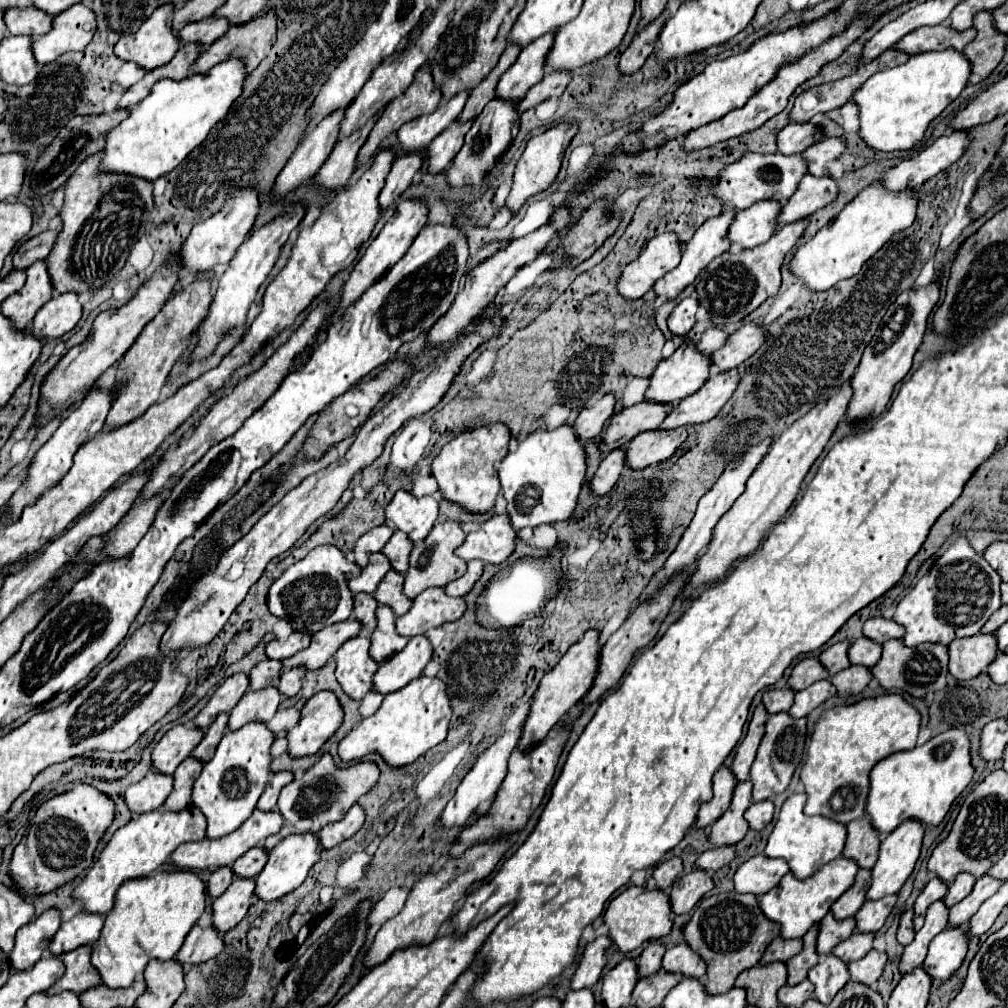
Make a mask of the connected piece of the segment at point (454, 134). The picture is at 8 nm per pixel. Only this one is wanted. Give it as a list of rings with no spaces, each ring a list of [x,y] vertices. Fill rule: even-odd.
[[[451,124],[445,132],[441,132],[441,136],[437,136],[437,140],[433,140],[433,144],[429,144],[429,174],[439,174],[451,164],[455,154],[461,150],[463,138],[469,128],[471,124]]]

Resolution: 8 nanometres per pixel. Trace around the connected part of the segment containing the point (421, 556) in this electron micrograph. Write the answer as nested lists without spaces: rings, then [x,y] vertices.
[[[443,522],[443,524],[435,524],[431,534],[417,542],[413,552],[411,552],[411,562],[409,562],[409,570],[405,574],[405,588],[403,592],[409,598],[415,598],[417,594],[421,594],[423,590],[431,588],[431,586],[447,586],[449,582],[457,580],[463,576],[463,572],[467,570],[467,562],[459,556],[455,556],[455,548],[459,544],[463,544],[463,540],[467,538],[461,522]]]

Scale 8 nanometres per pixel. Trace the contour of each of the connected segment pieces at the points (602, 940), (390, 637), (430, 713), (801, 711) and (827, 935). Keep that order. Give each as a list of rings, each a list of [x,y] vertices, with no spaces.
[[[599,936],[591,944],[587,944],[587,948],[579,960],[579,968],[571,980],[573,990],[591,988],[601,978],[601,972],[607,964],[607,948],[611,944],[613,942],[609,936]]]
[[[379,606],[377,608],[377,620],[379,620],[377,628],[371,634],[371,650],[369,650],[369,654],[373,658],[377,658],[377,662],[383,662],[389,656],[393,656],[395,652],[399,652],[409,642],[409,638],[401,636],[397,632],[397,628],[395,628],[397,616],[389,606]]]
[[[419,676],[401,690],[387,694],[381,708],[339,742],[339,756],[343,762],[351,762],[369,752],[379,752],[391,766],[411,764],[429,748],[445,740],[451,714],[453,710],[447,684],[441,678]]]
[[[819,680],[799,692],[795,692],[795,704],[791,706],[789,714],[793,718],[801,718],[807,716],[813,708],[817,708],[821,702],[825,702],[829,696],[833,696],[837,690],[833,688],[833,684],[829,680]]]
[[[831,912],[821,920],[821,930],[817,938],[817,952],[819,954],[831,954],[833,948],[841,942],[847,940],[855,932],[857,924],[855,918],[845,918],[837,920]]]

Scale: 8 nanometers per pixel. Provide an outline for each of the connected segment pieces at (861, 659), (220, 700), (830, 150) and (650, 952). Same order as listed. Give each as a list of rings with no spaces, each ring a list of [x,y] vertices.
[[[861,636],[859,640],[855,640],[849,648],[849,660],[851,664],[863,664],[863,666],[875,666],[881,658],[881,650],[883,646],[879,642],[873,642],[865,636]]]
[[[239,672],[233,674],[231,678],[227,678],[211,696],[211,700],[207,702],[207,706],[197,714],[195,718],[195,726],[199,728],[207,728],[209,724],[213,724],[213,720],[217,718],[217,714],[221,712],[231,712],[235,708],[235,704],[241,700],[241,696],[245,694],[245,690],[249,688],[249,676]]]
[[[843,136],[823,138],[821,142],[813,144],[809,150],[803,152],[803,156],[809,164],[809,172],[813,176],[823,176],[827,162],[837,160],[845,152],[845,148],[847,148],[847,140]]]
[[[657,940],[651,942],[651,944],[643,950],[641,958],[637,960],[639,974],[641,974],[641,976],[651,976],[651,974],[655,974],[657,970],[661,970],[661,962],[663,962],[665,950],[667,950],[665,944],[661,944],[661,942],[657,942]]]

